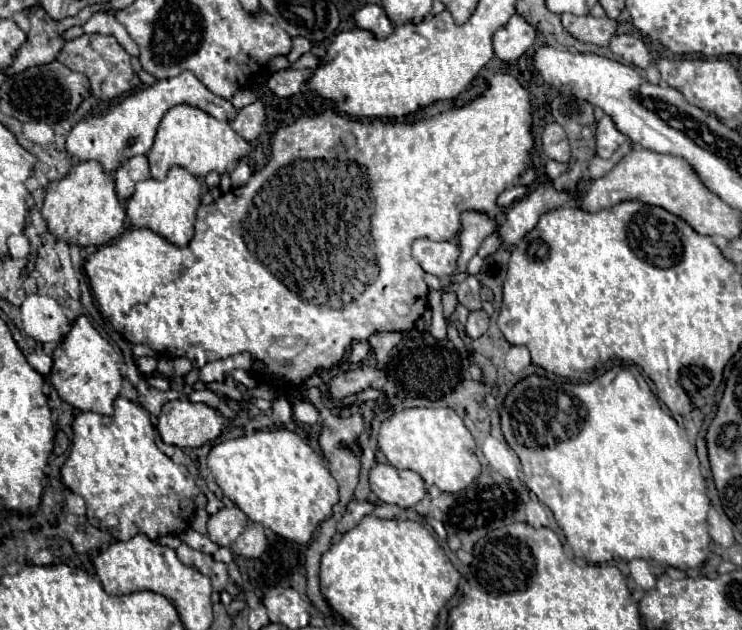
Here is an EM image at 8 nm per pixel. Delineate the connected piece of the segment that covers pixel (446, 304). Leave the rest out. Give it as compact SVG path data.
M443 292L441 294L441 304L443 304L443 314L449 320L449 316L453 314L453 310L457 306L457 294L455 292Z

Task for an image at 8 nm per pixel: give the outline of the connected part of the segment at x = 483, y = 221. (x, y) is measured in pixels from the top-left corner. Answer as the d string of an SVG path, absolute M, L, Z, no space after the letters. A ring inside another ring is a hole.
M463 212L461 214L461 234L459 234L459 260L453 274L465 272L467 262L477 254L481 242L497 232L497 222L483 212Z

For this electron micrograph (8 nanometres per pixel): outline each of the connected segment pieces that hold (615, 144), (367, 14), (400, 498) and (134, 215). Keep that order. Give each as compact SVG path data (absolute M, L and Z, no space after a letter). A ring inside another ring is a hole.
M603 116L599 120L599 126L597 126L597 156L601 158L611 158L611 154L623 144L627 142L627 136L623 136L615 122L609 118L609 116Z
M367 4L361 10L357 10L355 12L355 24L363 30L373 32L377 38L387 38L395 30L393 20L389 20L385 10L377 4Z
M375 464L369 472L369 484L379 500L399 508L415 506L427 492L425 482L417 472L397 470L391 464Z
M173 166L165 180L147 178L135 184L135 194L127 202L127 216L135 228L151 228L153 232L165 236L169 242L177 246L187 246L193 238L195 212L201 204L201 182L197 176L189 174L181 166Z

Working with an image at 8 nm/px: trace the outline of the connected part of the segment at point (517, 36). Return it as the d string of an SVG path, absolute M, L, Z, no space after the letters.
M515 14L505 28L497 30L493 36L495 56L505 62L517 60L523 52L527 52L537 38L535 26L531 26L523 16Z

